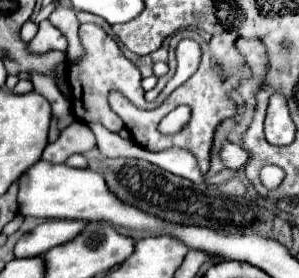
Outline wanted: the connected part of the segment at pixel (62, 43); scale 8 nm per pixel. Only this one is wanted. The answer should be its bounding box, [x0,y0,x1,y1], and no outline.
[30,20,68,54]

